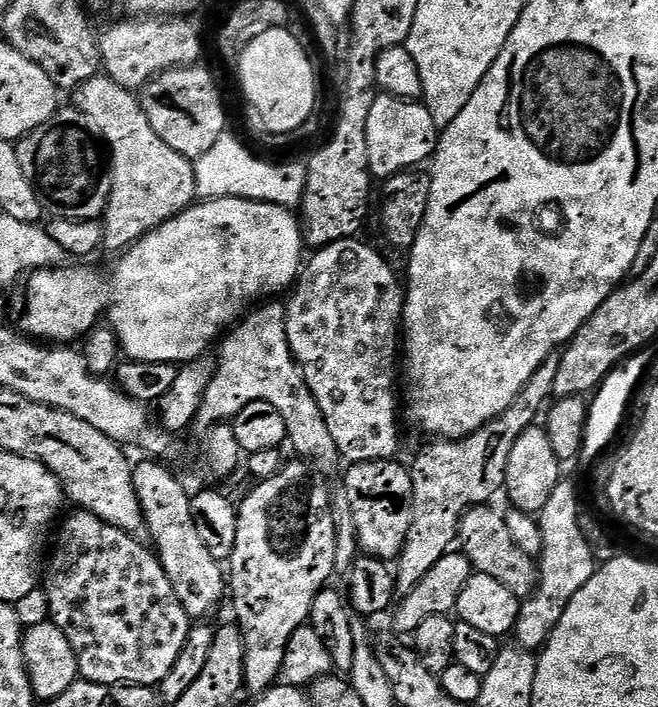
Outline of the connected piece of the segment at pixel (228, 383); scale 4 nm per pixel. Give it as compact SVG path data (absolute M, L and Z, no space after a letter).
M276 302L253 307L219 341L220 360L215 361L216 372L212 375L210 386L206 386L195 427L201 430L213 428L218 423L231 421L238 410L252 400L265 400L278 410L278 414L282 414L297 457L308 462L337 459L336 443L334 438L330 438L326 418L322 410L318 410L318 402L314 394L310 394L310 386L306 386L300 366L292 356L290 342L286 338L285 305L272 303Z

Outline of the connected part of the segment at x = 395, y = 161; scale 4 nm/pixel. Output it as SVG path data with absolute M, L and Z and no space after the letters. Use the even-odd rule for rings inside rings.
M387 94L377 95L374 106L370 106L370 118L366 118L366 154L369 172L377 181L383 182L399 172L416 170L427 165L436 154L440 133L441 129L434 126L434 118L430 118L430 110L426 110L424 103L416 100L400 100Z

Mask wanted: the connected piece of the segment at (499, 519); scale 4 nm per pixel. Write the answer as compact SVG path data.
M492 506L469 508L460 519L459 551L470 558L476 572L486 574L490 578L498 578L502 586L506 586L515 596L531 597L538 587L538 564L533 557L527 556L510 538L510 530L506 526L504 516L496 513Z

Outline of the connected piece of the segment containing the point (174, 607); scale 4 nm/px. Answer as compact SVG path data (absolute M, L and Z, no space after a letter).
M83 510L73 511L73 516L65 515L62 523L59 525L60 537L56 540L56 553L52 556L52 565L48 568L48 577L43 577L42 588L48 591L48 612L51 623L58 626L58 630L62 630L62 634L66 634L66 638L70 642L70 646L76 655L76 667L79 675L83 679L94 682L97 686L101 684L138 684L141 686L158 686L166 678L170 670L174 667L174 662L183 652L183 644L188 638L190 629L190 617L186 614L186 610L182 606L182 602L178 602L178 598L174 594L174 586L170 586L170 578L166 578L166 570L160 565L160 557L147 543L135 540L130 534L126 534L120 528L110 526L106 522L102 522L102 518L98 518L94 514Z

